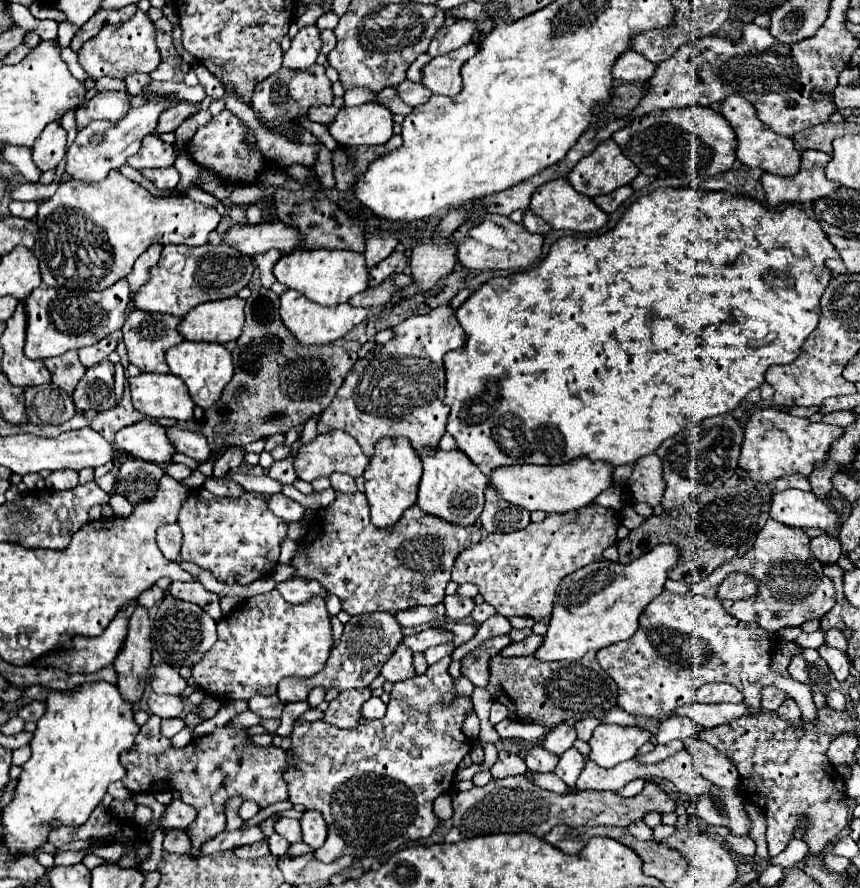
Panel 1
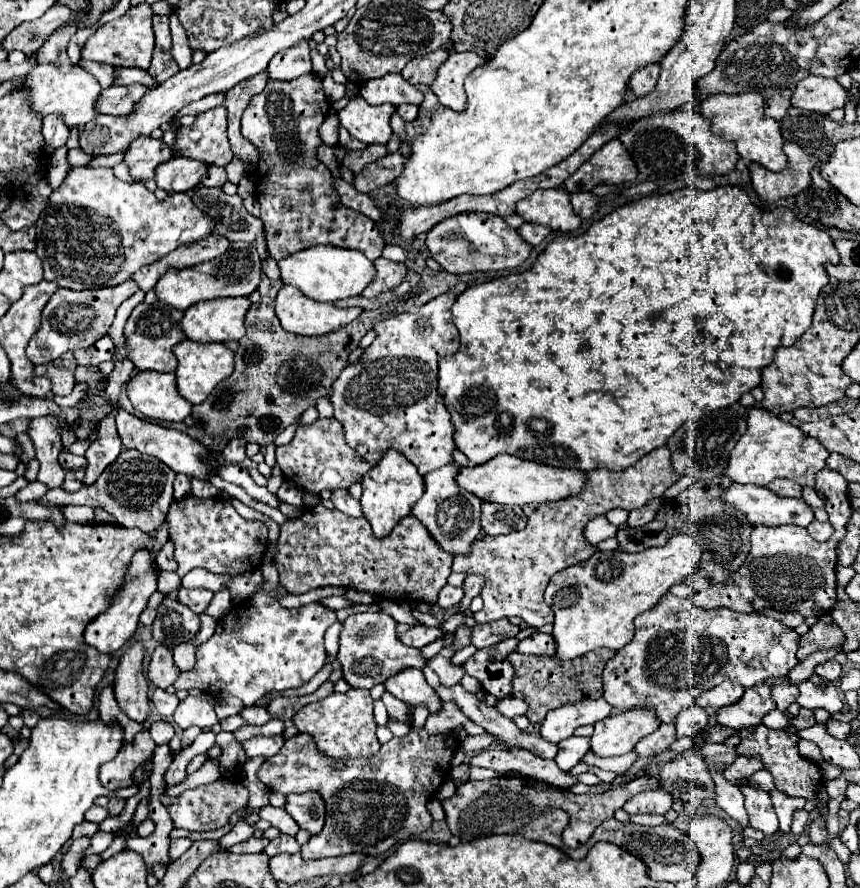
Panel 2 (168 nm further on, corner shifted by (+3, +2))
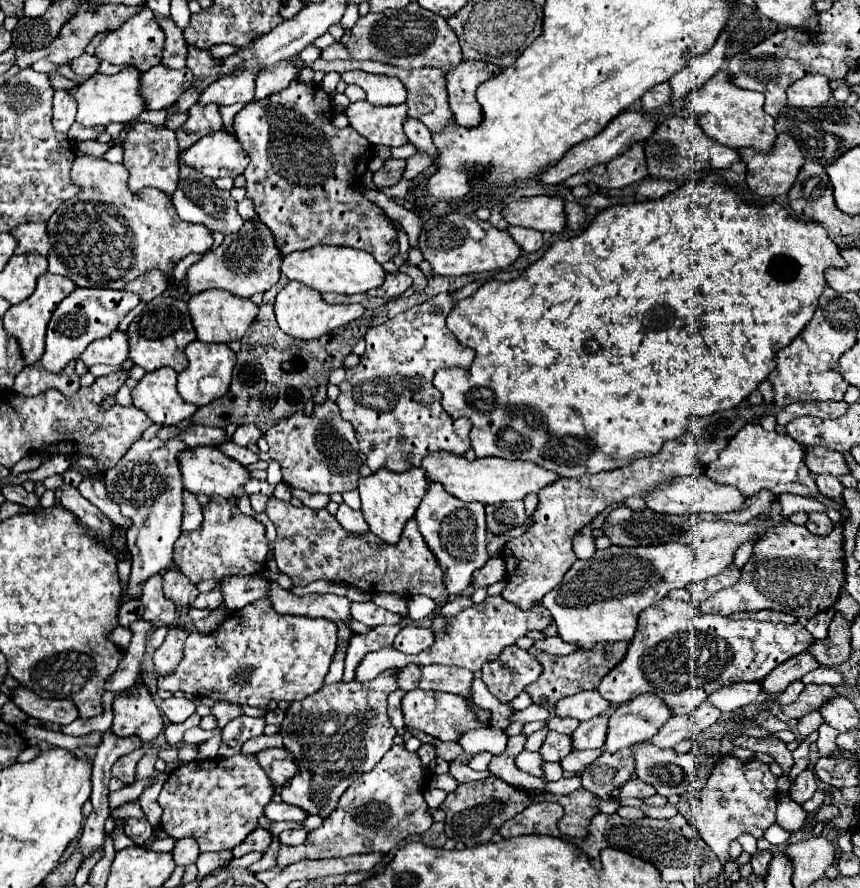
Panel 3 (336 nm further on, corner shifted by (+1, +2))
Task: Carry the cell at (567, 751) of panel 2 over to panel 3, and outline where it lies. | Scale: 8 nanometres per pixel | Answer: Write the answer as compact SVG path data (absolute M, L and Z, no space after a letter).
M600 715L596 719L580 723L580 727L572 733L572 747L582 751L582 749L600 749L606 739L606 727L608 727L608 717Z

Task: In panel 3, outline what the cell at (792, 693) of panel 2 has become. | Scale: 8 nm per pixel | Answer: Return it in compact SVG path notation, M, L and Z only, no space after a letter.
M806 685L806 689L798 695L798 699L794 703L788 703L788 705L782 705L778 707L782 715L790 717L790 719L800 719L802 715L806 715L808 711L814 711L818 709L818 705L822 703L822 699L826 697L832 697L836 695L836 689L834 687L828 687L828 685Z

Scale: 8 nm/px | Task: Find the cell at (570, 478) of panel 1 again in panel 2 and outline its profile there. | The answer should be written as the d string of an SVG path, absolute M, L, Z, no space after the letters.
M502 453L482 465L462 467L456 475L456 483L462 489L474 493L482 501L522 507L526 503L542 505L548 501L558 501L558 499L566 499L570 495L578 495L578 491L586 483L586 477L584 477L584 471L578 471L578 469L550 467L550 465L542 465L542 463L534 463L534 461L522 461L518 457Z

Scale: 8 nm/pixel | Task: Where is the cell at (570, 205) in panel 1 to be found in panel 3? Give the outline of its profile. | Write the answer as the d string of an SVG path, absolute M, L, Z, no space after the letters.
M536 195L510 203L502 209L510 225L538 229L542 233L562 233L566 229L564 199L558 195Z

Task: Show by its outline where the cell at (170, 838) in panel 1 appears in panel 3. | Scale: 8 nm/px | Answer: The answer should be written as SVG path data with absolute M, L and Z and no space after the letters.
M192 837L178 839L176 845L174 845L172 855L174 855L174 863L176 863L176 865L184 865L184 867L186 867L186 865L196 863L196 859L198 859L198 855L200 855L200 849L198 849L196 839L192 839Z

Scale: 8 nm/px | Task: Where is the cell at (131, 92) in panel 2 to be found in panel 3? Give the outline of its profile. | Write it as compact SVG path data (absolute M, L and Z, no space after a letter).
M160 65L152 67L140 79L140 97L144 99L146 109L158 111L172 105L180 97L180 87L184 87L188 79L192 79L192 71L186 67L180 71Z

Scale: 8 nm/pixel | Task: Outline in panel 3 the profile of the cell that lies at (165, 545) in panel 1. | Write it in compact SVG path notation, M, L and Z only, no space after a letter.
M170 569L162 577L164 577L164 593L166 593L166 597L172 599L178 607L182 607L182 609L188 607L188 603L198 595L196 587L180 571Z

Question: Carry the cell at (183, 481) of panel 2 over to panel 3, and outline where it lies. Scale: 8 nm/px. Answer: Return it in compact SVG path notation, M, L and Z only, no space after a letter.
M184 489L182 503L184 503L182 531L192 531L192 529L200 527L200 523L202 523L202 505L196 501L194 493L190 493L188 489Z

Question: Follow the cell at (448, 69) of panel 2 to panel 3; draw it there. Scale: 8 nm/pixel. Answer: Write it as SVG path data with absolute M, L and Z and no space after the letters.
M462 61L456 69L446 73L448 103L454 119L460 125L480 123L480 105L476 103L474 91L484 81L496 75L500 69L484 61Z

